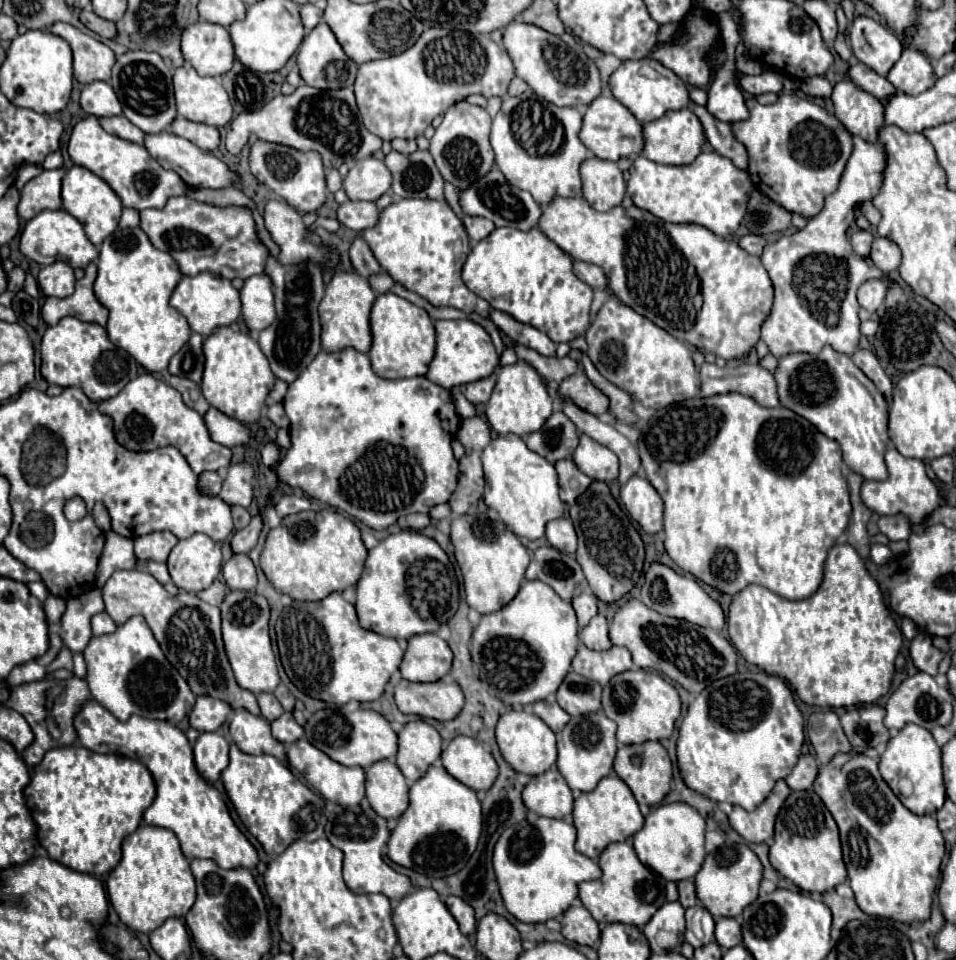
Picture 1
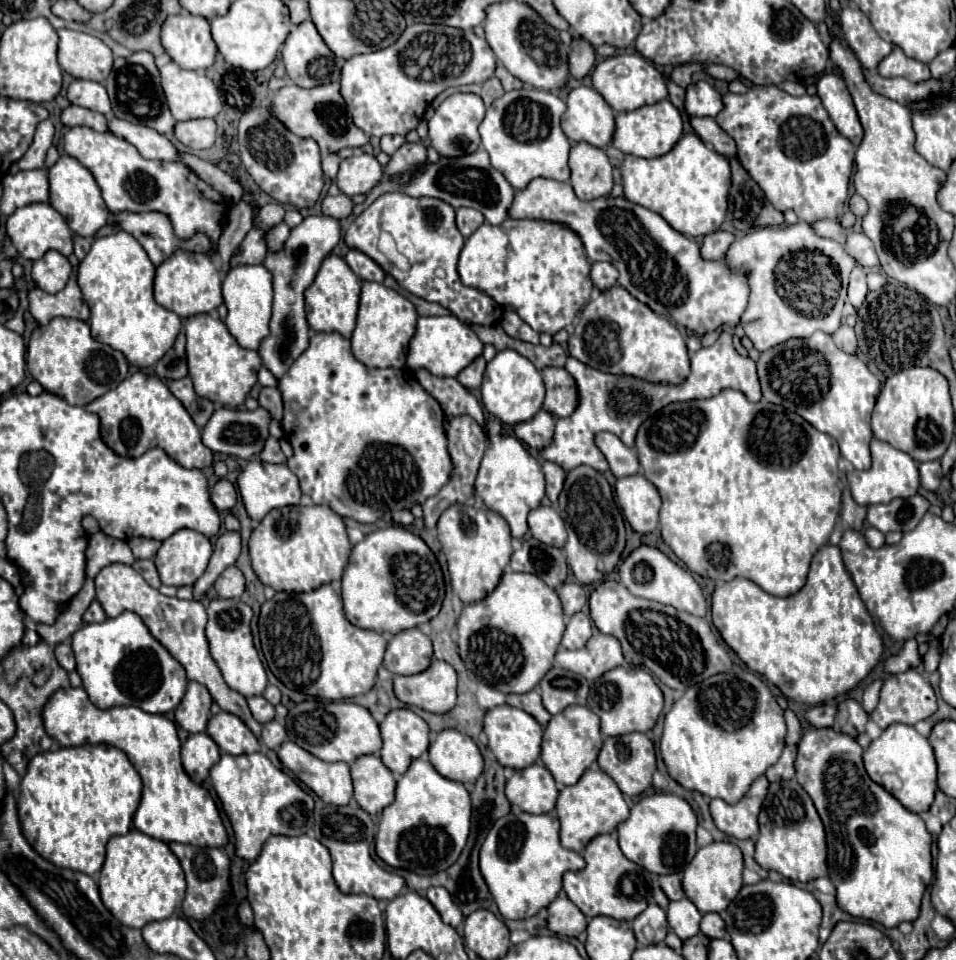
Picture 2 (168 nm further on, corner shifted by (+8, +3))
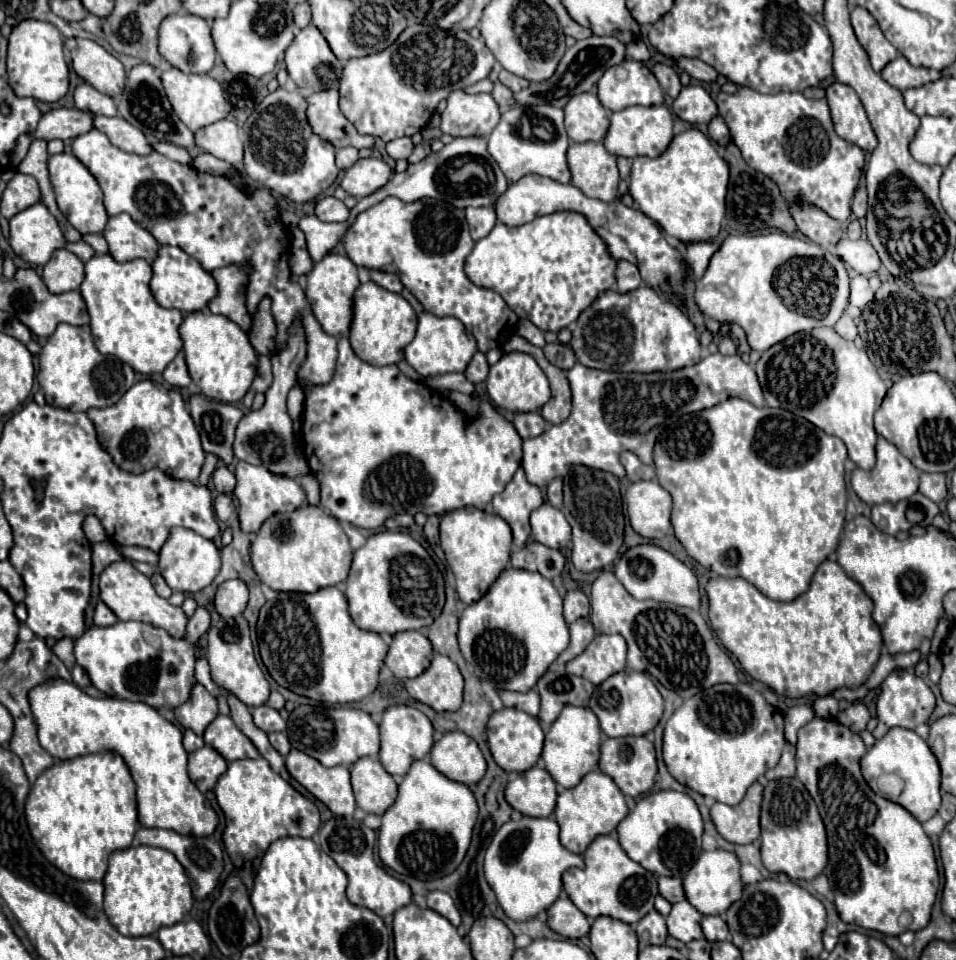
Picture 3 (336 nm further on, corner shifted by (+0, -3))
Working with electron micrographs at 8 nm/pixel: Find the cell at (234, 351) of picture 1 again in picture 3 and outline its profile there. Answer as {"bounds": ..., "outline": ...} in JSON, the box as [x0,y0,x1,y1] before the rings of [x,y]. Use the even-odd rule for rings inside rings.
{"bounds":[179,308,259,404],"outline":[[[207,308],[187,314],[183,318],[179,334],[183,338],[183,352],[189,374],[199,386],[199,390],[219,402],[233,404],[243,400],[243,396],[251,388],[259,362],[257,352],[251,346],[247,334],[231,320],[225,320],[225,316],[217,316]]]}

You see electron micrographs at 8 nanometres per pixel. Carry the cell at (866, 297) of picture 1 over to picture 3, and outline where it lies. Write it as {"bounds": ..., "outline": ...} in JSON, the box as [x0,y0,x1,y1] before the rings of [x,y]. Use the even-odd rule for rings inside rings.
{"bounds":[851,276,873,308],"outline":[[[865,276],[851,278],[851,304],[857,308],[865,308],[873,300],[873,290]]]}

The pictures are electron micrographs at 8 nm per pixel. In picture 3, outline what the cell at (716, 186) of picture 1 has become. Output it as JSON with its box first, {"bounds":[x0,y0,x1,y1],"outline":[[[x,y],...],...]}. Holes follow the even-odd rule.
{"bounds":[629,128,727,242],"outline":[[[691,128],[677,134],[671,146],[659,158],[633,158],[629,192],[639,204],[641,212],[653,218],[665,234],[681,242],[701,242],[713,240],[721,232],[721,222],[725,218],[727,184],[727,162],[717,154],[703,132]]]}

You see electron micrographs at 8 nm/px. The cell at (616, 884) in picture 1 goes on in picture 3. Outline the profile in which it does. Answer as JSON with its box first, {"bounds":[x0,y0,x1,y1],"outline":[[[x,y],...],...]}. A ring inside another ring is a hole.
{"bounds":[563,832,659,924],"outline":[[[617,832],[597,836],[585,852],[585,868],[571,868],[563,874],[563,886],[571,902],[591,918],[609,916],[627,924],[637,924],[653,910],[653,900],[659,894],[657,876],[641,868],[619,846]]]}

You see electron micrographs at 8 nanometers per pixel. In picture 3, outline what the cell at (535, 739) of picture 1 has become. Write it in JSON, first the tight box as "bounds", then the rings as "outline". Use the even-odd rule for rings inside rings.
{"bounds":[487,708,543,772],"outline":[[[503,708],[499,712],[493,712],[487,724],[487,742],[491,748],[491,754],[495,762],[507,770],[507,772],[527,772],[537,764],[543,752],[543,728],[539,726],[539,720],[529,716],[527,712],[515,710],[515,708]]]}

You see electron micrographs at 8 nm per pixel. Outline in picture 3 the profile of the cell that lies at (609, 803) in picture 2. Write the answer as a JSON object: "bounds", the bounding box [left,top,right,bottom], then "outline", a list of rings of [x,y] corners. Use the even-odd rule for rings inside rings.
{"bounds":[555,772,629,854],"outline":[[[589,772],[575,788],[563,790],[557,798],[555,818],[561,828],[561,844],[573,854],[585,854],[587,846],[601,834],[615,832],[617,824],[629,814],[625,796],[613,782],[613,778],[603,772]]]}

